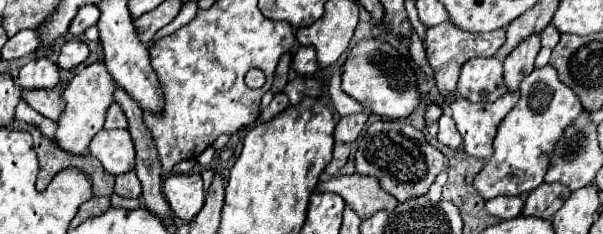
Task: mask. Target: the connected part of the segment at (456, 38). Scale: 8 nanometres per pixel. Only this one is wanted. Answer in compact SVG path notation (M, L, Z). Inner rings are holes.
M441 22L433 28L427 28L425 40L423 40L425 52L427 52L427 62L435 72L435 84L437 84L441 96L445 96L445 98L451 94L455 96L461 66L475 56L493 56L497 52L497 48L503 44L503 40L505 40L505 30L495 30L489 34L469 34L469 32L459 30L451 22Z

